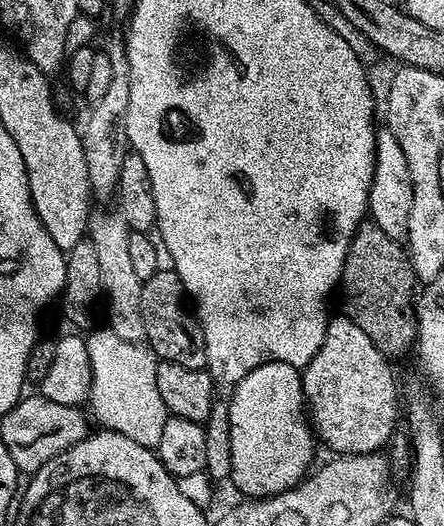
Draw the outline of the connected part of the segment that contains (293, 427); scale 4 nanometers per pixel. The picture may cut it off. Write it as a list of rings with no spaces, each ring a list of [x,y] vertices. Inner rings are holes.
[[[270,361],[261,367],[257,367],[253,371],[249,371],[249,375],[245,375],[245,379],[241,379],[239,384],[229,393],[229,404],[227,407],[227,426],[231,429],[231,476],[230,484],[235,484],[237,488],[251,499],[260,497],[270,497],[273,493],[281,493],[286,489],[291,489],[299,484],[304,477],[308,476],[309,470],[312,468],[311,460],[315,457],[315,445],[317,446],[317,437],[313,432],[312,422],[309,420],[308,410],[305,408],[303,399],[303,379],[300,370],[289,363],[281,363],[280,361]]]

